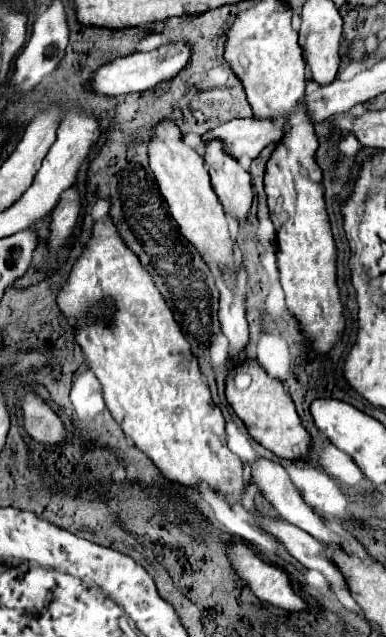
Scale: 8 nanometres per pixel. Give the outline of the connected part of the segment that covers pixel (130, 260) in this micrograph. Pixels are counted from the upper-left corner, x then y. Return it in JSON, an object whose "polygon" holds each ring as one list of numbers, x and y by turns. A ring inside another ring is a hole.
{"polygon":[[111,216,95,220,93,234,83,246,83,254,75,260,69,278,59,288,57,306,71,324,75,332,75,342,81,346,89,368,95,372,103,386,105,406,119,422,125,436,129,436,133,444,153,460,153,464,167,480,185,486,207,482,221,494,231,494,235,502,241,502,241,494,245,488,243,462,227,448,225,418,211,400,211,392,199,372,197,358,191,354,189,342,181,334,173,312,165,304,151,274,125,246],[93,308,101,310,101,316,91,316]]}

